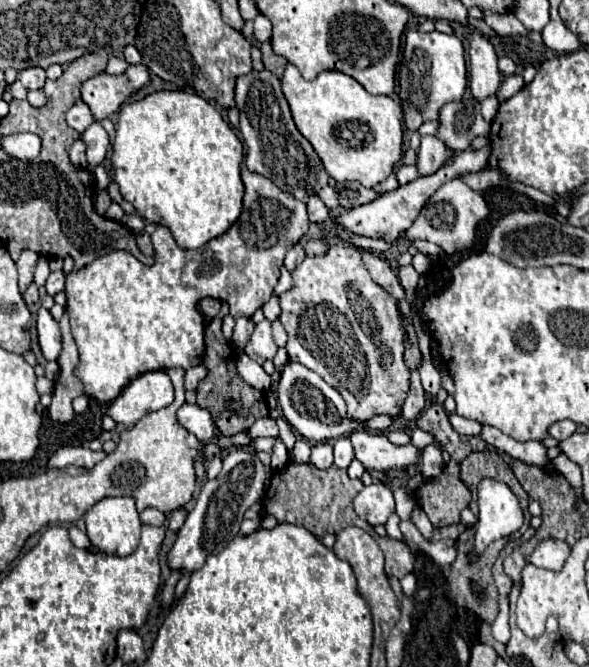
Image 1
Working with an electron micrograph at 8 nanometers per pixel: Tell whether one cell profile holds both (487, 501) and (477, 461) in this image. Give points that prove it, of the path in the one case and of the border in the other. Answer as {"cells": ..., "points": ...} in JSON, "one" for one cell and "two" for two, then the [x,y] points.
{"cells":"two","points":[[478,486],[480,485],[480,482],[485,479],[502,481],[502,484],[507,484],[510,487],[510,490],[518,497],[519,500]]}

